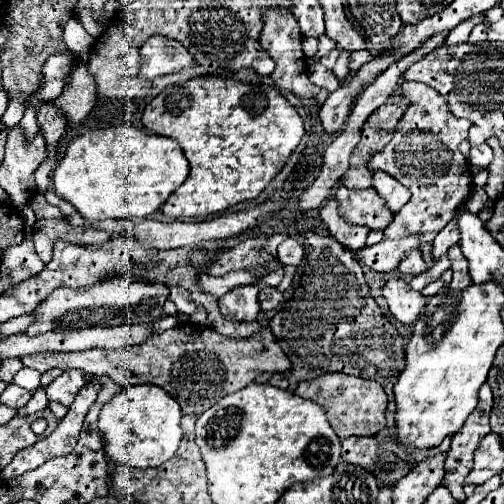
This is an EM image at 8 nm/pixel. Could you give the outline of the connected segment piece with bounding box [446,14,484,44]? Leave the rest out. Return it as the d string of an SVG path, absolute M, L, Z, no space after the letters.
M480 14L480 16L476 16L476 18L470 18L470 20L462 22L460 26L456 26L456 28L448 34L446 42L448 42L448 44L460 44L460 42L466 42L470 30L472 30L480 20L482 20L482 16L484 16L484 14Z

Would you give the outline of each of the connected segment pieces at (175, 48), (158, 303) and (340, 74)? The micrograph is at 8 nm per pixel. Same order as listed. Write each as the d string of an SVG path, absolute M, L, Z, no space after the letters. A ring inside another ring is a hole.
M152 36L142 46L142 78L152 80L156 76L164 76L182 68L190 68L194 64L192 56L180 42L168 40L164 36Z
M108 278L96 282L92 288L74 290L74 288L56 288L36 310L36 322L28 328L28 336L38 336L44 332L62 332L78 330L90 326L122 326L122 324L152 324L162 316L162 306L168 298L168 288L164 284L146 284L130 282L124 278Z
M344 50L344 52L342 52L342 56L338 58L338 62L336 62L336 64L334 64L334 68L332 68L332 72L334 72L334 76L340 80L340 84L344 84L344 82L346 82L346 78L350 76L348 58L350 58L350 52L348 52L348 50Z

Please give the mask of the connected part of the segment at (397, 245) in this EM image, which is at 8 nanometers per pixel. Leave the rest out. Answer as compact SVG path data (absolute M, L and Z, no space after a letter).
M406 236L398 240L380 240L374 246L366 246L356 252L356 258L364 262L374 272L390 272L396 270L406 250L420 248L418 236Z

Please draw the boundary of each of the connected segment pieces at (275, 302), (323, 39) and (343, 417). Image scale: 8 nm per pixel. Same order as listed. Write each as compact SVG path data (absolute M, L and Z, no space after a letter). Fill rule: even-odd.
M262 288L260 290L260 306L262 310L276 310L282 302L282 292L278 288Z
M324 34L324 36L320 36L320 38L318 38L318 42L320 42L320 50L318 50L318 54L316 54L314 58L308 58L308 64L318 62L318 60L320 60L320 58L322 58L326 52L330 52L330 50L336 46L336 44L334 44L334 42L332 42L332 40L326 36L326 34Z
M322 374L312 382L300 382L296 392L300 398L314 400L324 408L328 422L340 440L348 436L374 436L384 428L384 410L388 406L388 398L382 386L374 380L348 374Z

